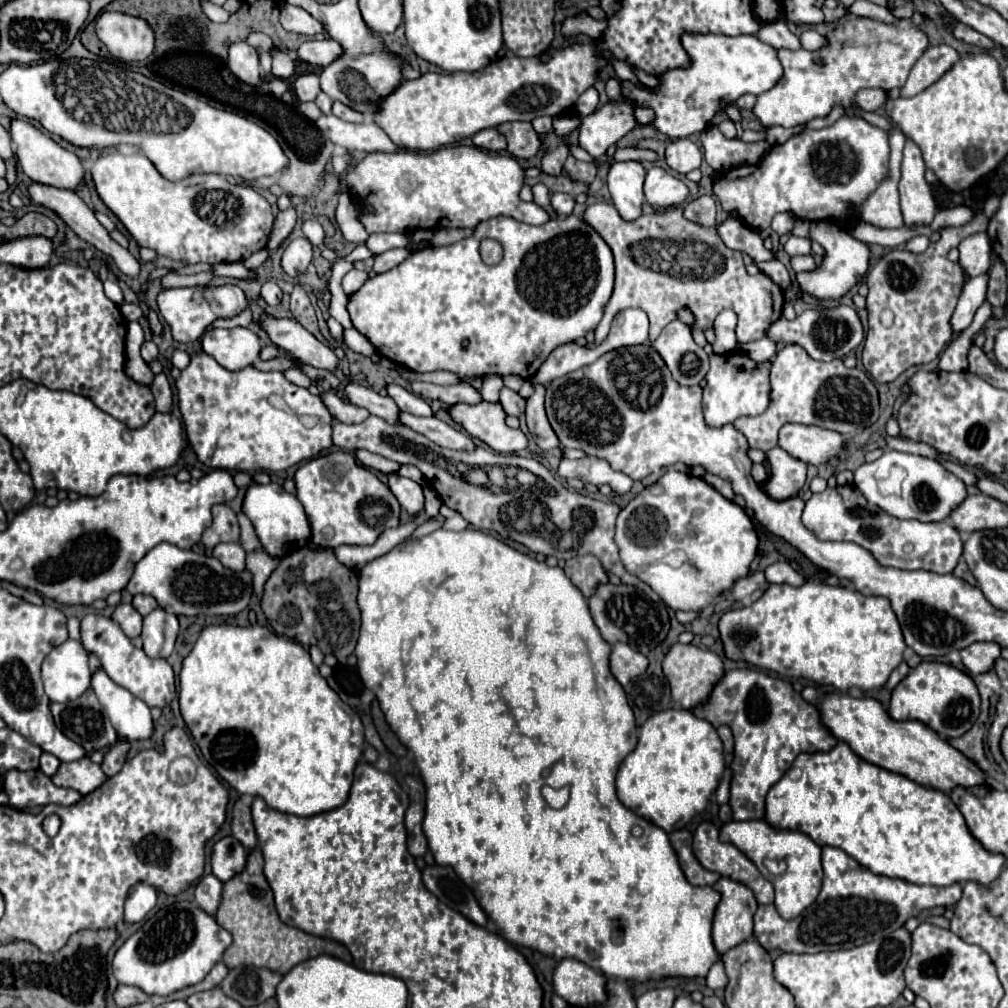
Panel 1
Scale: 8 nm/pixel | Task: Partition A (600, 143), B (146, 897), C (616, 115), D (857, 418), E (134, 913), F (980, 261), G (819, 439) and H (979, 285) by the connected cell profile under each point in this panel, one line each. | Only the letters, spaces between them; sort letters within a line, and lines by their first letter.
A C
B E
D
F
G
H

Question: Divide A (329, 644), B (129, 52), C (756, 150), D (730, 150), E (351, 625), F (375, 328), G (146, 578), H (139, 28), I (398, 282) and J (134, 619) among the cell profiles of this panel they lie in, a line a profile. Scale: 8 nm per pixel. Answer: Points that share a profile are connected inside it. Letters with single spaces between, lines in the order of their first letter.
A E
B H
C D
F I
G
J

